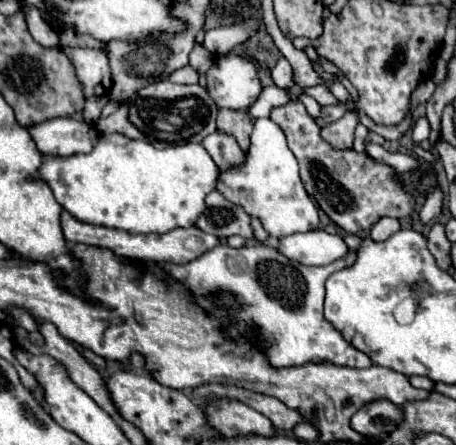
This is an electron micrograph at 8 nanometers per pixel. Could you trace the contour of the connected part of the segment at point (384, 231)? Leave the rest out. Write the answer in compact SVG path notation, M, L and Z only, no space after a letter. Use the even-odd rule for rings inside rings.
M380 218L372 228L370 228L370 238L374 242L382 242L388 240L394 232L400 230L400 224L396 218Z

